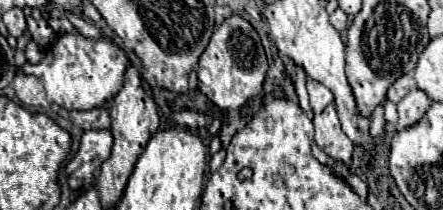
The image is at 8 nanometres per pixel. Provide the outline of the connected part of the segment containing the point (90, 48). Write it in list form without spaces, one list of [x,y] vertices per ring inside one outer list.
[[[63,33],[57,37],[57,43],[47,49],[45,59],[39,65],[25,63],[23,73],[35,75],[43,81],[47,101],[65,109],[95,109],[105,101],[113,99],[123,87],[123,73],[129,65],[129,57],[109,39],[85,39],[83,35]]]

